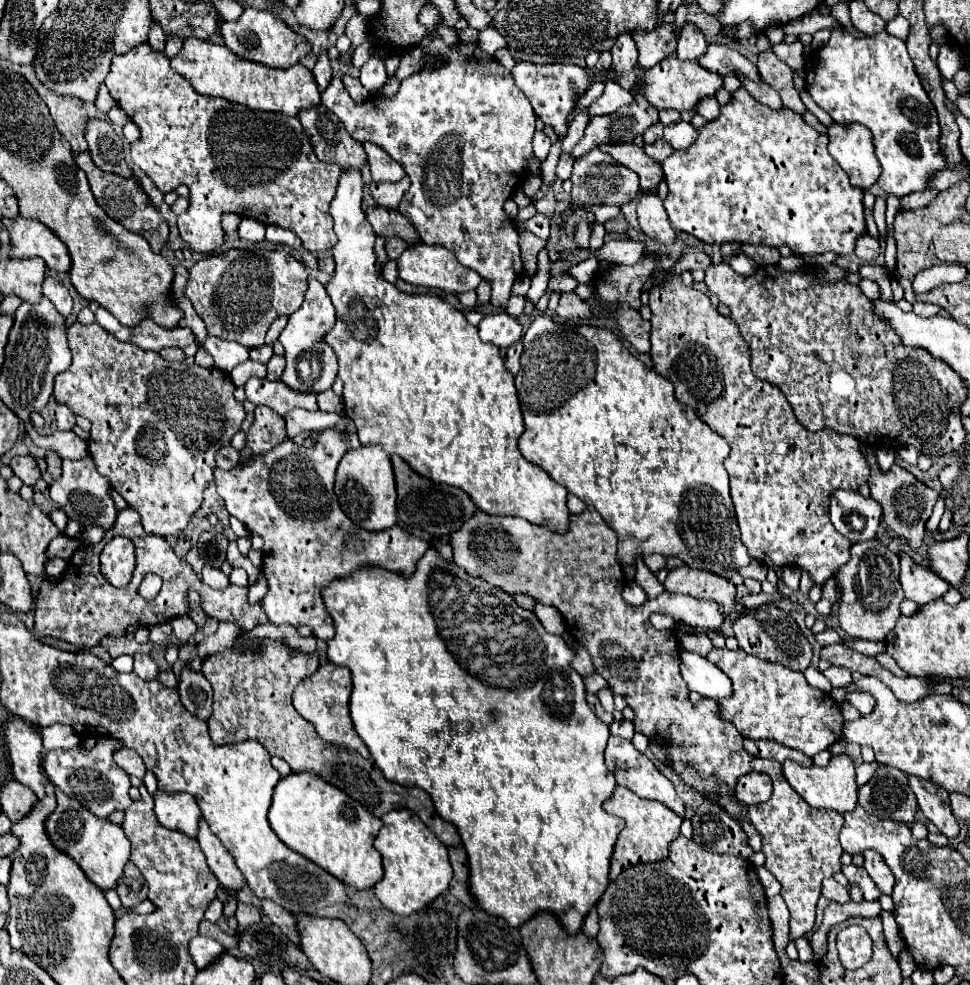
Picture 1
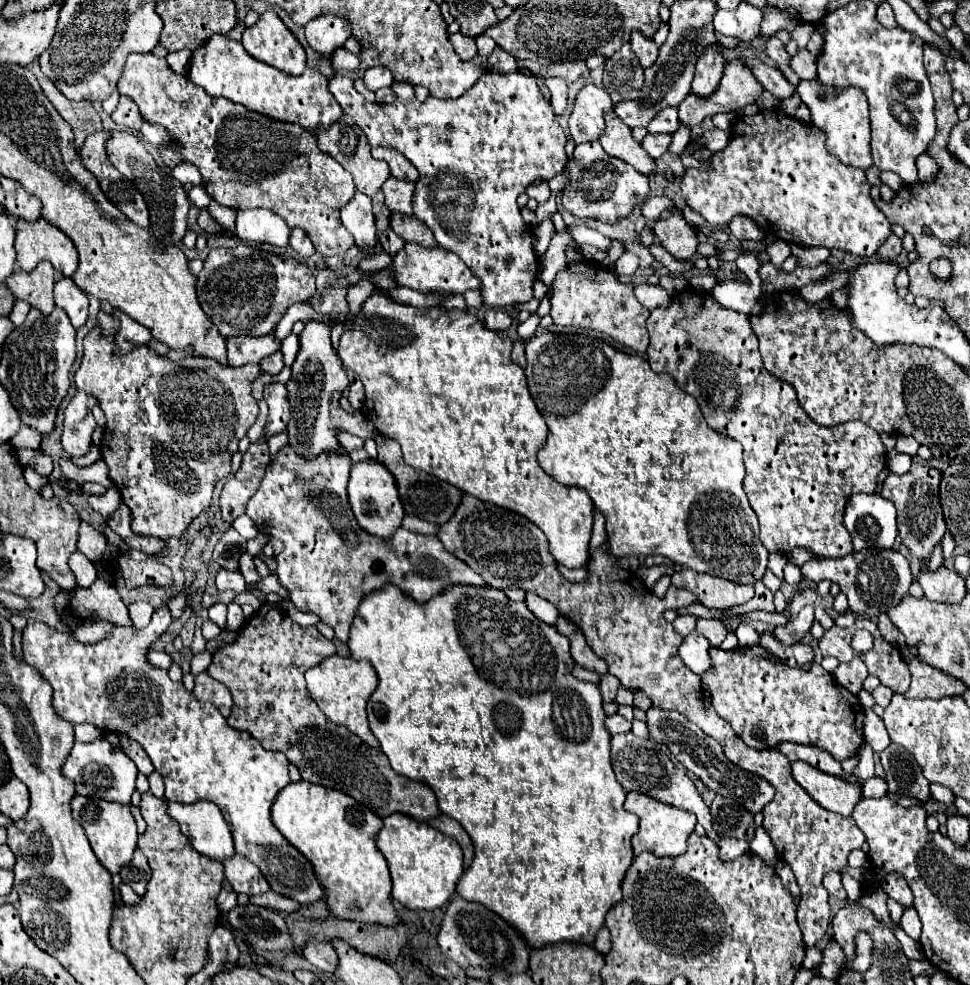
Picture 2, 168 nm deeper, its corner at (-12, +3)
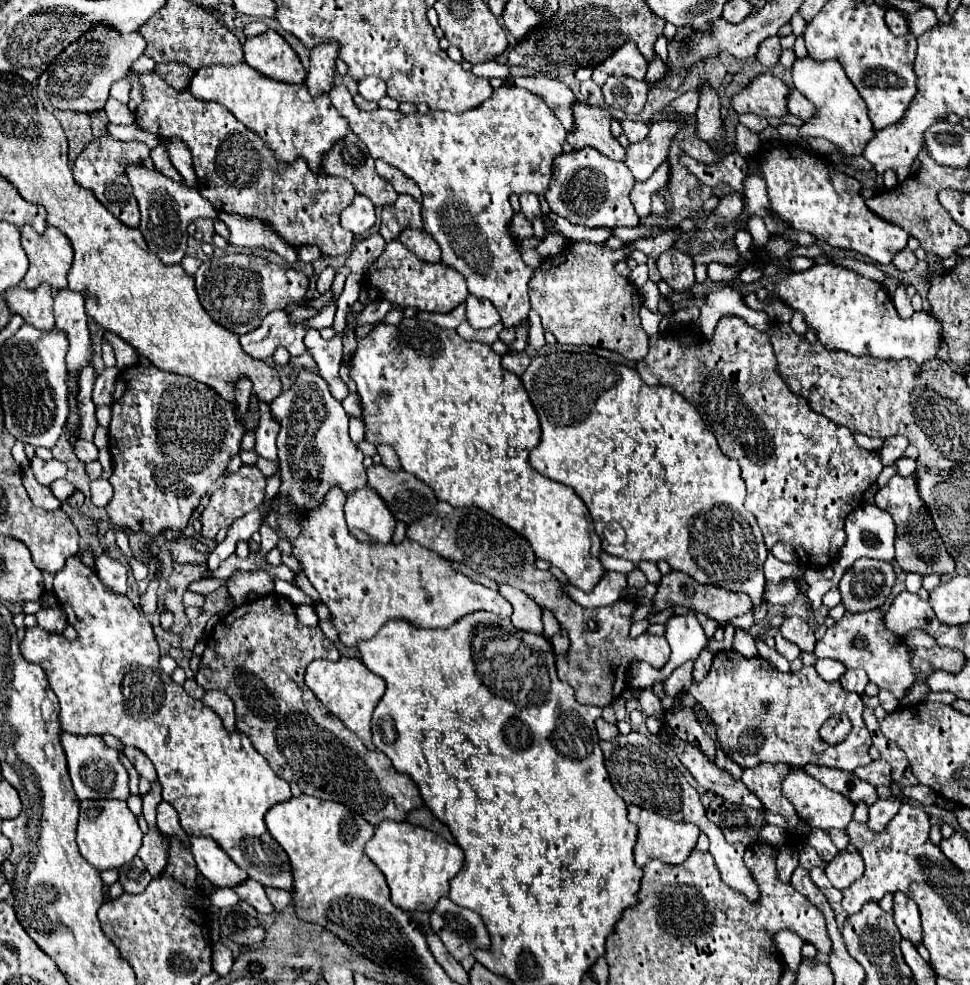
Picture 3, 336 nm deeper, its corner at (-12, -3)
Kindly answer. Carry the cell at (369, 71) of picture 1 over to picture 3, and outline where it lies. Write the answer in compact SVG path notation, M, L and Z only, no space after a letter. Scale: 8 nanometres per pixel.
M366 77L364 81L360 81L358 85L358 93L366 99L366 101L380 101L386 95L384 89L384 81L378 77Z

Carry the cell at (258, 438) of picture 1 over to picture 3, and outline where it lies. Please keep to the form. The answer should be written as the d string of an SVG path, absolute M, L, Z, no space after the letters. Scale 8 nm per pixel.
M242 465L236 473L226 473L224 485L210 495L208 503L202 509L202 537L214 539L220 529L228 529L244 513L256 509L264 499L264 489L266 489L266 477L254 465Z

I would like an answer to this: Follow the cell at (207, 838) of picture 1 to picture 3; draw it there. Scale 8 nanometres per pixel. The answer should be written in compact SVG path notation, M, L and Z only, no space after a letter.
M248 879L248 881L244 881L244 885L238 885L234 891L238 893L238 897L242 901L250 903L258 913L272 913L274 911L272 903L268 901L268 897L264 893L264 887L258 881Z

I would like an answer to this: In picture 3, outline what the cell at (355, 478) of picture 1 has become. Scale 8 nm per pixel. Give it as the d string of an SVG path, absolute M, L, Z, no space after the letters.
M358 489L350 493L344 505L344 519L348 523L350 533L358 541L374 541L374 543L390 543L396 527L396 519L390 515L388 507L372 489Z

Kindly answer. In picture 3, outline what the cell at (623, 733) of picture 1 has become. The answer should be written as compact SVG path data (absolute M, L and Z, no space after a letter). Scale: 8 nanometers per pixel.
M598 717L598 719L596 719L596 731L598 731L598 737L600 737L600 739L610 739L610 737L616 737L618 727L606 723L602 717Z

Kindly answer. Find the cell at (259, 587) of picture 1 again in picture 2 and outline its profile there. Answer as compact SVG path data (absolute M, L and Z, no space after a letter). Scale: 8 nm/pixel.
M234 602L228 604L227 607L228 612L226 629L230 629L231 631L238 630L245 622L243 611L240 606Z

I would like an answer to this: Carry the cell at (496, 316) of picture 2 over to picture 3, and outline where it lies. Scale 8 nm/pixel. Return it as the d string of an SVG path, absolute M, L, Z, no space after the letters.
M468 295L466 297L466 319L474 329L488 329L500 321L500 315L488 299L478 299L474 295Z

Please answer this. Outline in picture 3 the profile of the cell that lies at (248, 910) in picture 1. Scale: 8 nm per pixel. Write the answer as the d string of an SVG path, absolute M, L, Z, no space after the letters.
M266 887L266 895L268 895L268 899L272 901L272 905L274 905L274 909L276 909L276 911L284 909L284 907L286 907L286 905L290 905L290 901L292 901L292 893L290 893L290 891L286 891L286 889Z

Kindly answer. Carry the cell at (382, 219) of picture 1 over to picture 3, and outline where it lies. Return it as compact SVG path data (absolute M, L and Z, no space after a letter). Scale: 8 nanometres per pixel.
M404 229L404 233L400 235L400 243L412 251L418 259L426 261L426 263L438 263L440 261L440 247L436 245L436 241L432 237L428 237L428 233L424 231L416 231L416 229Z

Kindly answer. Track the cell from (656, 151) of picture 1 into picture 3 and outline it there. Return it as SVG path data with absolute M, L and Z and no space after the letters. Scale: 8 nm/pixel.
M622 119L620 125L622 125L622 131L624 131L624 135L628 137L630 143L642 141L642 139L648 135L648 125L646 125L646 123L630 121L630 119Z

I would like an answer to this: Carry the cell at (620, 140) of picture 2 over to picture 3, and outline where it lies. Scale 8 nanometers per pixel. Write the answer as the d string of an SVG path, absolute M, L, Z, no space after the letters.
M574 103L572 117L574 117L574 129L566 135L566 141L574 149L592 145L606 157L614 161L624 161L624 147L610 133L612 117L606 109Z

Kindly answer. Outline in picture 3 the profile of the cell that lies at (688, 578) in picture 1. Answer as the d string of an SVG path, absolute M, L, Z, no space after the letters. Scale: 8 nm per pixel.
M670 571L668 575L664 575L660 579L658 591L652 597L652 611L660 613L660 611L664 611L668 607L674 607L674 605L694 609L696 613L702 613L702 615L718 621L718 623L728 623L734 617L744 615L744 613L748 613L754 607L752 599L748 595L744 595L744 593L734 593L734 591L726 591L726 589L712 587L712 585L700 585L700 583L696 583L692 577L688 577L682 571Z

